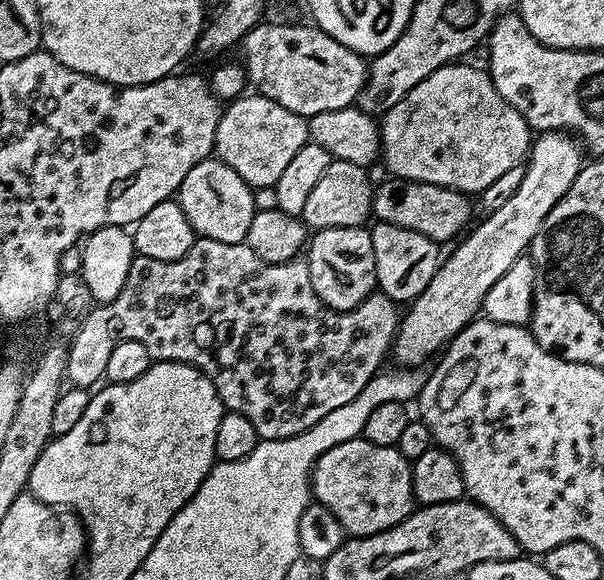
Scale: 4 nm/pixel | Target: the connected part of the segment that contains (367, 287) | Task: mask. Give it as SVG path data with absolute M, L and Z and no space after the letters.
M331 226L316 229L308 237L303 259L309 266L309 277L315 294L319 294L325 307L331 310L352 312L355 306L378 291L375 246L371 246L371 231L368 227Z

